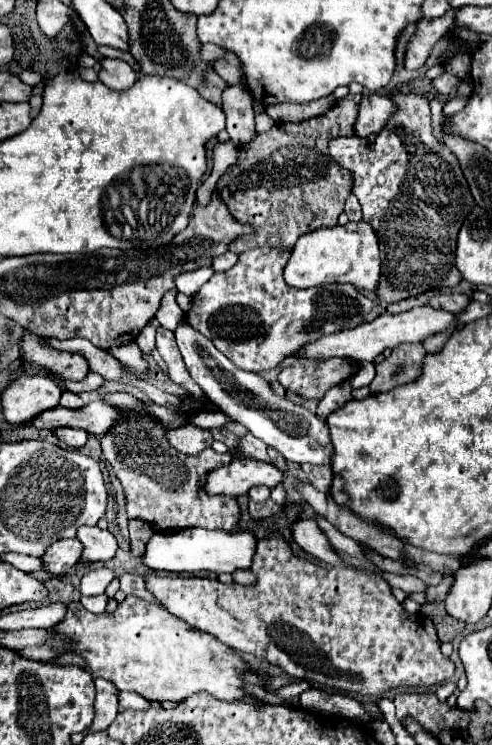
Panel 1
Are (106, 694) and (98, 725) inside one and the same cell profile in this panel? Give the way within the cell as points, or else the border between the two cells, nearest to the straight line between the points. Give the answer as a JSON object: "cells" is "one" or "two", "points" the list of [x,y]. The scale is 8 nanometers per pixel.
{"cells":"one","points":[[100,710]]}

